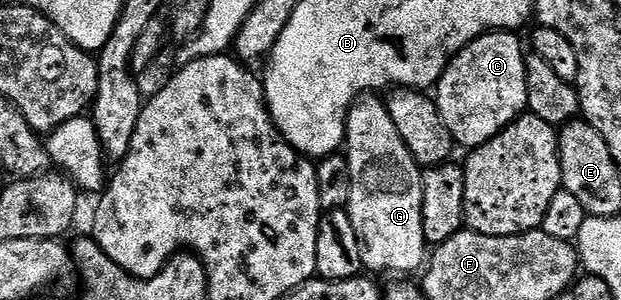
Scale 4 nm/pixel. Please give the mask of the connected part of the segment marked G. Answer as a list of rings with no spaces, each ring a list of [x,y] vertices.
[[[365,93],[348,110],[348,120],[343,138],[346,140],[346,158],[350,169],[350,201],[346,208],[354,233],[358,233],[358,245],[367,270],[393,271],[393,276],[408,277],[411,271],[419,272],[426,263],[426,244],[422,229],[422,181],[424,171],[414,161],[406,141],[394,126],[387,102],[379,94]]]

